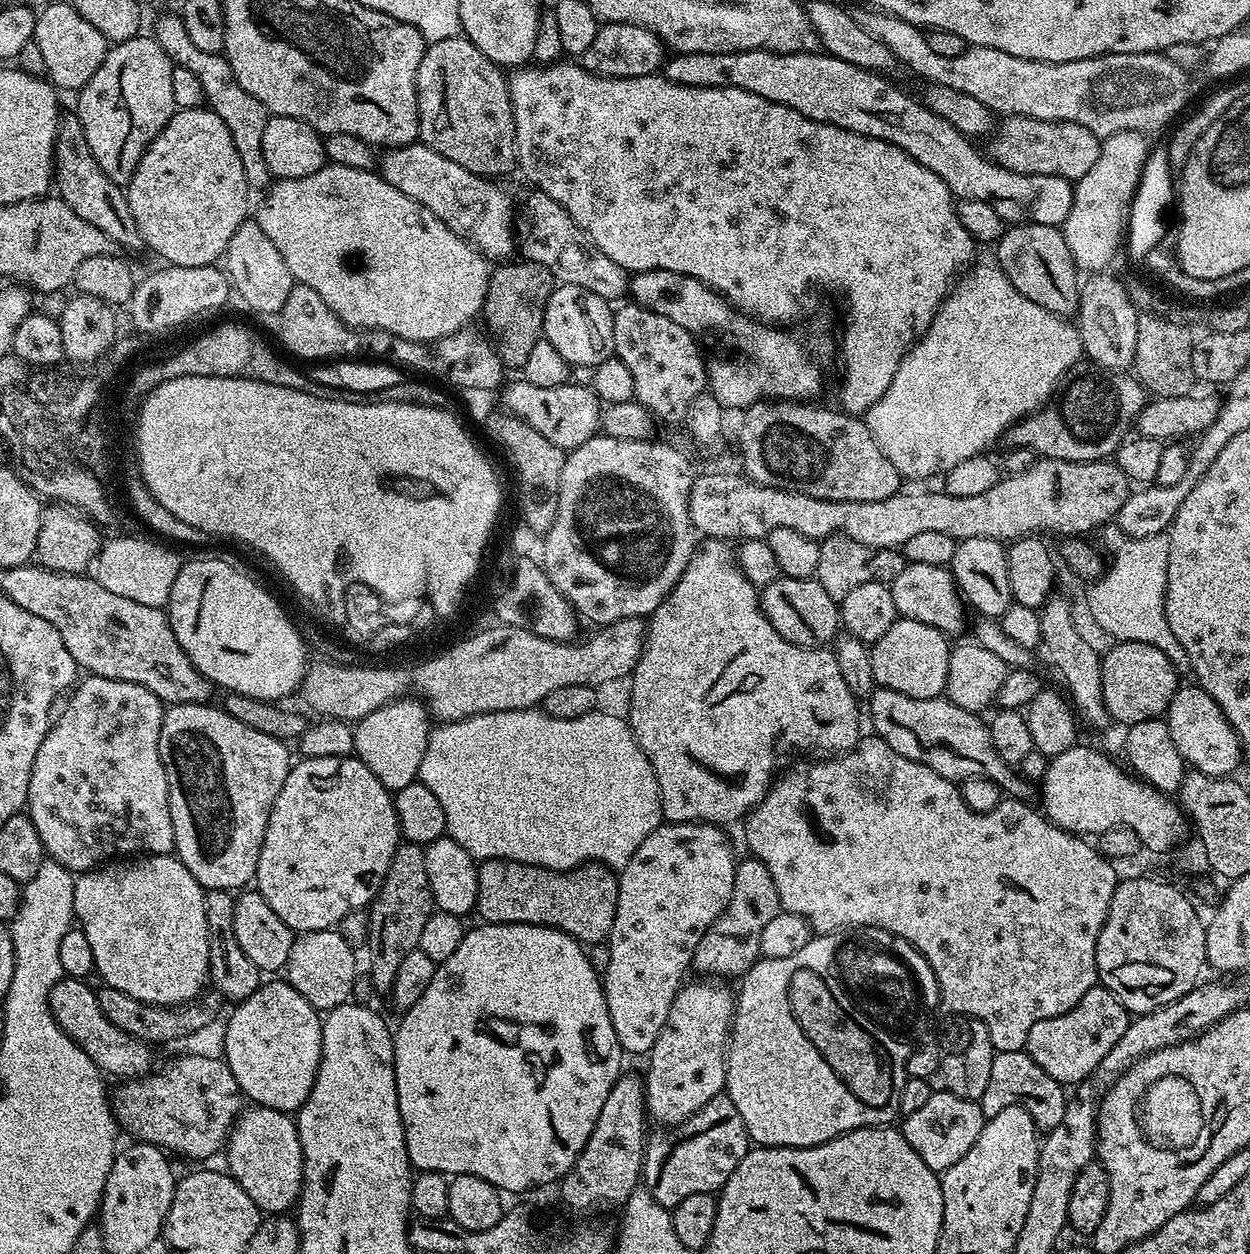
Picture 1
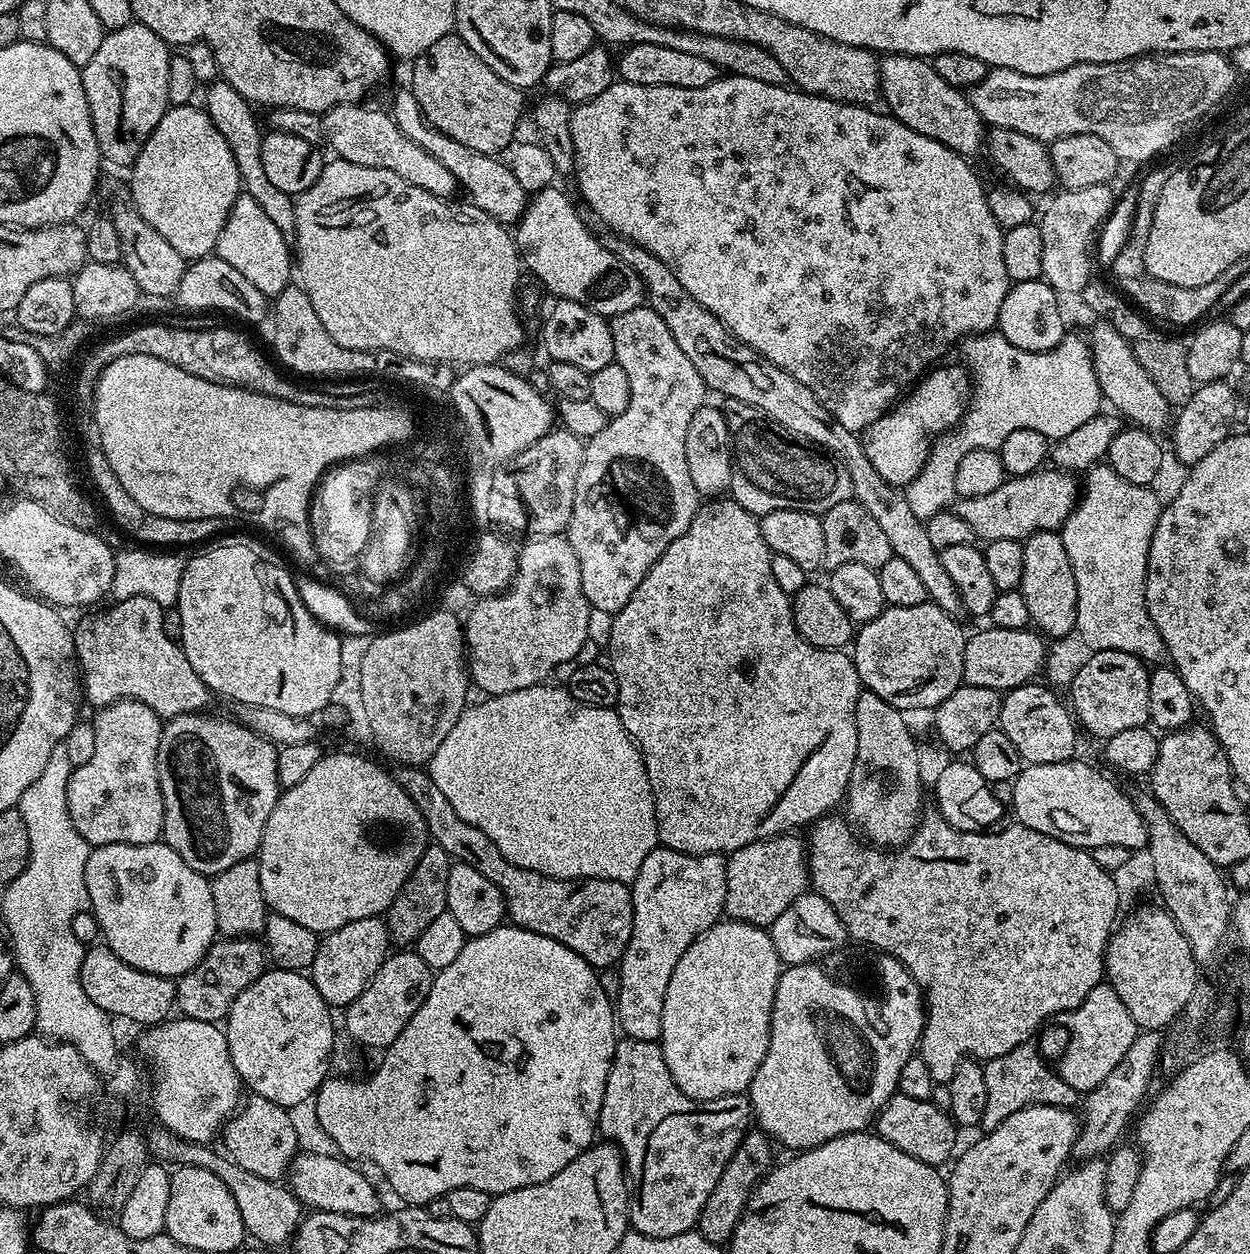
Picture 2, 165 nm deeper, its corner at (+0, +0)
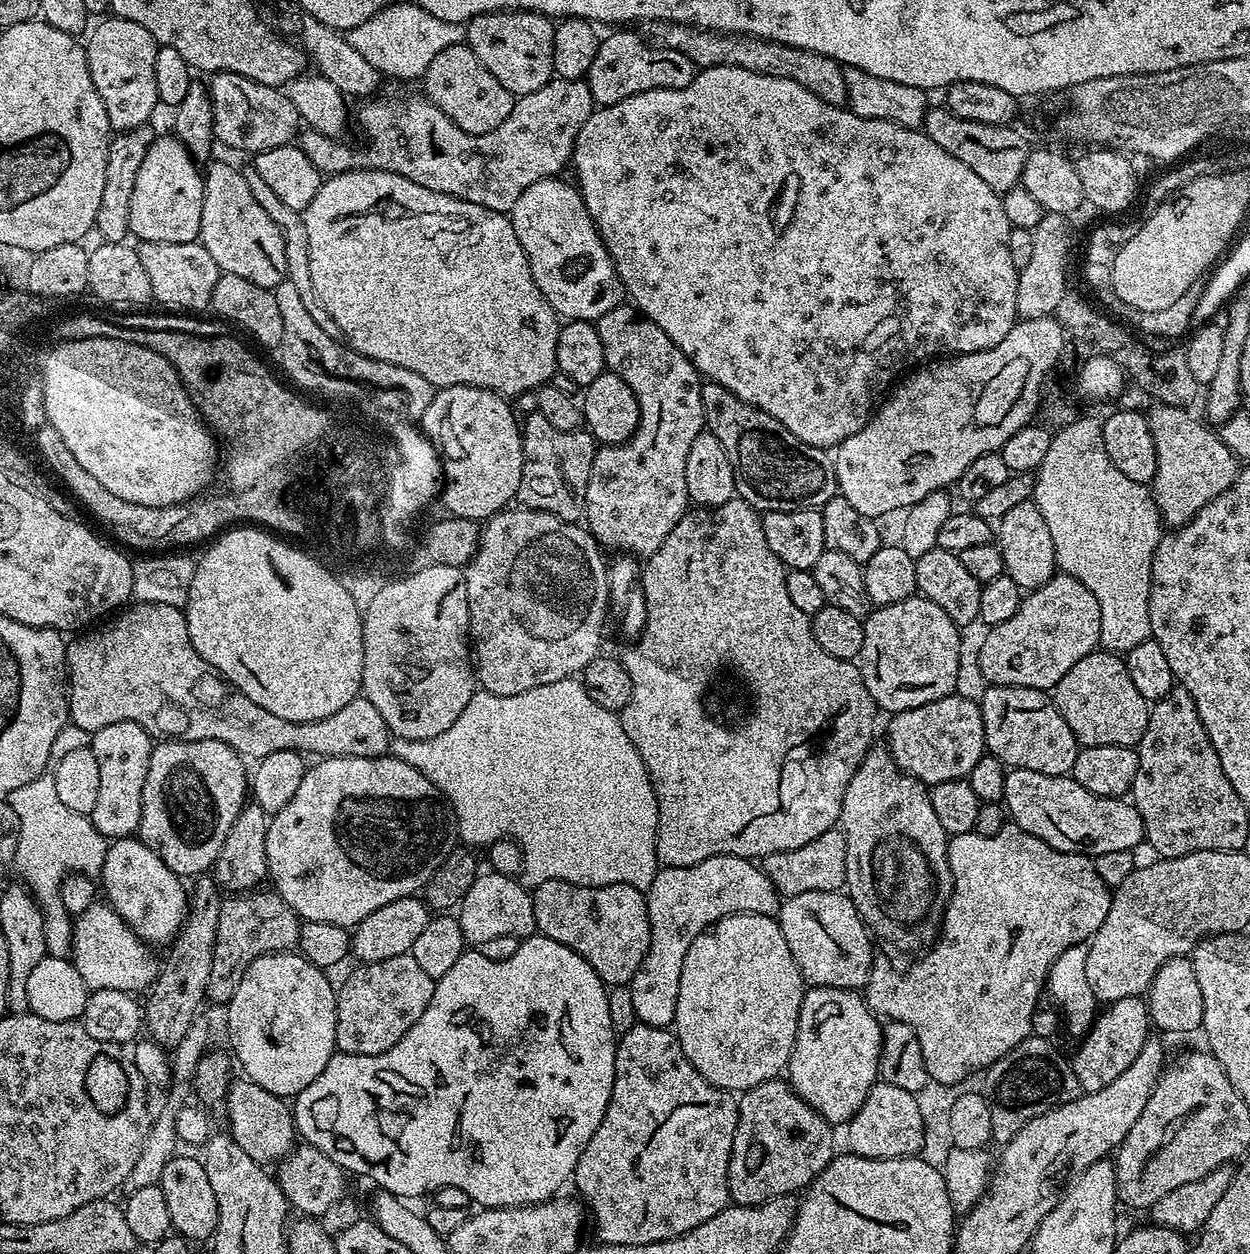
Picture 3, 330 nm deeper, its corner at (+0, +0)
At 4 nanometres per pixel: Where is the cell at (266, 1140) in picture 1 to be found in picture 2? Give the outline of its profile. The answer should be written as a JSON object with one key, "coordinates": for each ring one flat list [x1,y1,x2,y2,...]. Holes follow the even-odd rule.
{"coordinates":[[301,1151,292,1161,286,1184,305,1209,317,1212,345,1212,351,1216,374,1216,381,1211,376,1188,356,1168,351,1168,339,1155]]}

